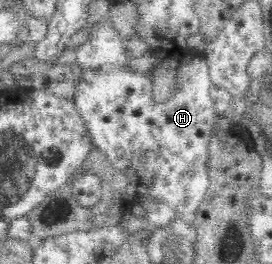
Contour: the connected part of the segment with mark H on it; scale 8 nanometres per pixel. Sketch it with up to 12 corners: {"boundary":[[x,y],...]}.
{"boundary":[[112,20],[86,31],[73,98],[95,143],[181,219],[218,122],[205,60],[158,103]]}

